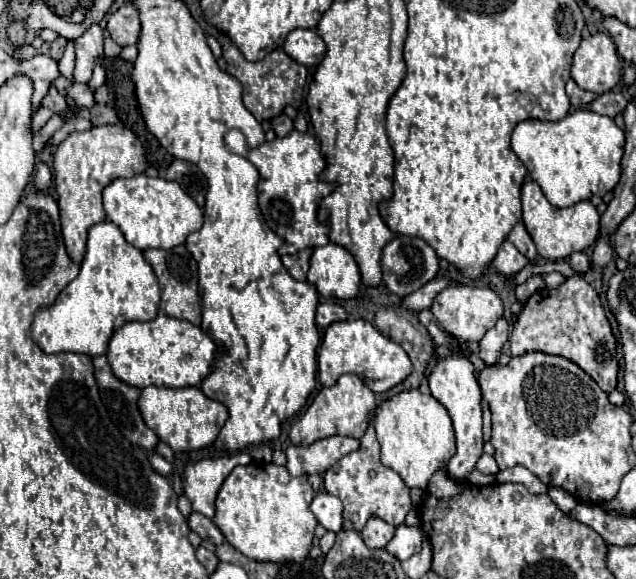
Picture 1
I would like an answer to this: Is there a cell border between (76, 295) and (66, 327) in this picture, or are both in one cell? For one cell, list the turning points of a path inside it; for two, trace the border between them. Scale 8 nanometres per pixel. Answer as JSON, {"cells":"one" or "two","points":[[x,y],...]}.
{"cells":"one","points":[[77,313]]}

